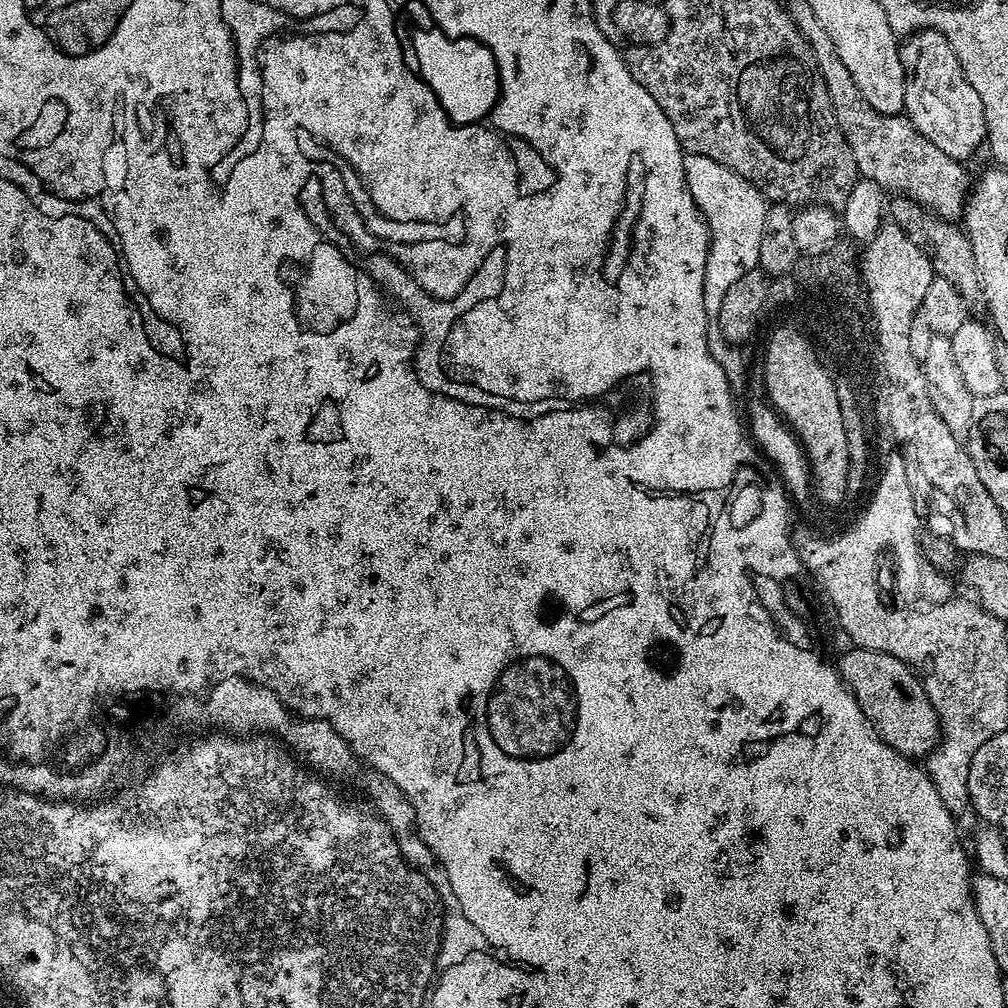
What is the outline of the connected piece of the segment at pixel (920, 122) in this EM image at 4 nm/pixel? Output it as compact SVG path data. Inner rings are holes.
M922 28L905 40L908 41L900 44L900 61L906 82L903 115L927 140L934 142L942 154L968 162L980 147L985 147L988 138L986 114L978 90L970 86L958 62L958 54L954 54L948 39L940 32Z

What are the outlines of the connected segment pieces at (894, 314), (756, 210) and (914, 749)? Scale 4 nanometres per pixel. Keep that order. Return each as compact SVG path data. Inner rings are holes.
M881 223L880 229L872 235L869 245L862 249L859 257L858 276L861 276L862 287L870 291L872 304L875 304L876 319L880 319L880 344L884 344L884 360L888 360L888 384L892 384L892 392L900 392L900 388L916 388L916 380L920 380L923 371L921 361L912 353L912 327L918 324L918 310L926 298L926 290L930 290L930 282L934 275L932 259L913 242L908 233L894 223Z
M702 154L684 157L686 186L698 206L701 216L708 223L708 257L704 279L704 301L706 310L716 312L725 291L748 271L760 263L762 226L766 226L766 210L769 201L758 189L734 170L706 158Z
M852 646L849 649L849 652L841 654L838 671L848 689L854 694L858 706L862 706L862 714L866 714L872 729L878 733L885 744L889 744L895 752L900 752L903 756L909 758L931 756L936 745L940 743L940 719L926 694L924 683L920 680L919 675L909 664L902 662L902 658L894 658L894 654L882 654L878 650L859 646Z

